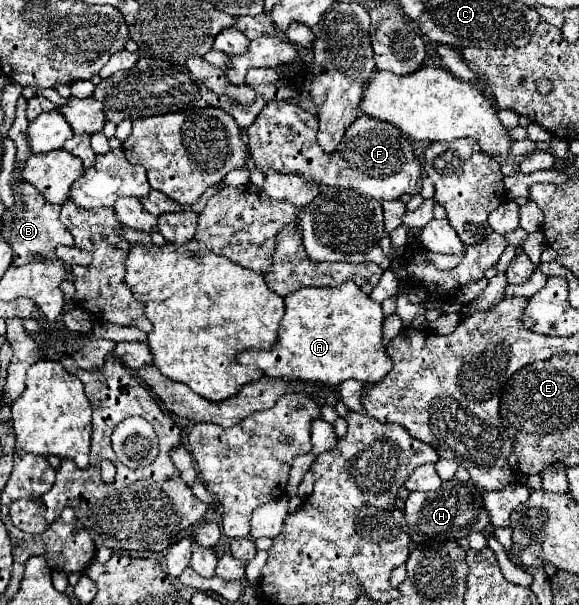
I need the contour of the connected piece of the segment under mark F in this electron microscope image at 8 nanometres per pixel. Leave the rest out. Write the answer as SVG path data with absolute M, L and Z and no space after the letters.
M269 102L247 128L247 136L251 158L259 172L267 174L267 170L275 170L281 174L301 174L301 178L319 186L353 188L379 202L413 194L421 174L407 138L395 126L367 116L357 118L347 128L335 154L327 154L319 148L317 118L291 102Z

